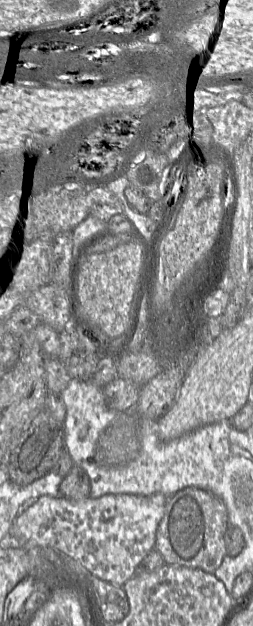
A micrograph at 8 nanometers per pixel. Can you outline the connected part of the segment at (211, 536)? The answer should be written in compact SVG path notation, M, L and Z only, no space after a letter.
M186 487L167 498L155 549L163 556L165 564L214 573L227 555L225 532L229 516L225 503L213 492L198 487Z

